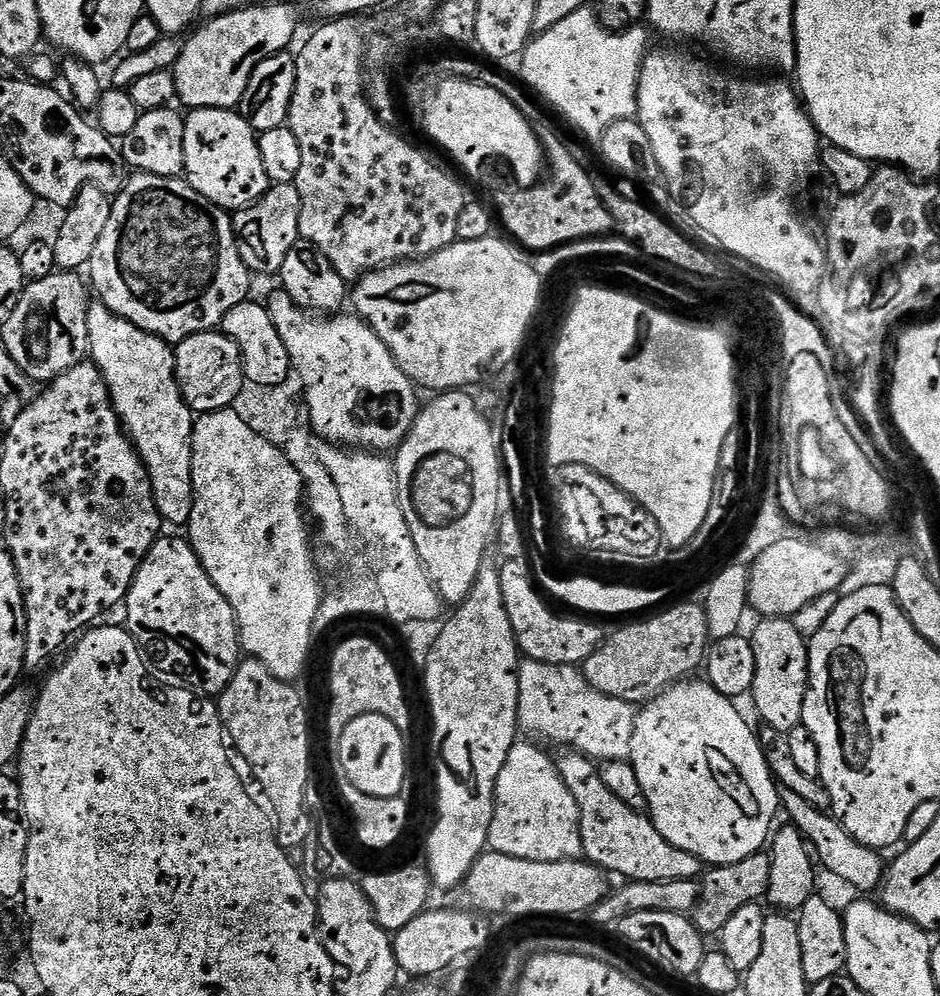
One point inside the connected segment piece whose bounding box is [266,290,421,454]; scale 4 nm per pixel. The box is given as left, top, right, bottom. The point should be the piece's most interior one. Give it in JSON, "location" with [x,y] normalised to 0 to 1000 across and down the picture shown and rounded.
{"location":[333,343]}

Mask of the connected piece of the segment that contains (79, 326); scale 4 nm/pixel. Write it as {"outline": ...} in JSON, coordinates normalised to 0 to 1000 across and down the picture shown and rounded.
{"outline":[[[61,271],[53,279],[35,281],[19,299],[19,307],[2,327],[2,344],[36,384],[54,384],[70,371],[90,364],[94,352],[96,289],[81,273]]]}

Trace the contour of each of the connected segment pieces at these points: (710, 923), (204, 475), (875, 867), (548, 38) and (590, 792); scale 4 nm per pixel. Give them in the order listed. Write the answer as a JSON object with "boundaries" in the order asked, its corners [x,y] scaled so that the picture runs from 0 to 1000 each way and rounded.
{"boundaries":[[[[810,853],[798,857],[798,861],[789,861],[789,865],[757,869],[748,877],[744,885],[745,901],[739,914],[734,917],[736,929],[750,942],[761,941],[777,926],[777,918],[781,914],[789,914],[789,910],[812,905],[819,890],[820,858]]],[[[237,410],[234,414],[218,414],[207,423],[204,431],[204,479],[206,480],[206,512],[202,524],[198,527],[198,538],[204,551],[211,556],[219,576],[232,588],[232,592],[245,604],[251,617],[251,627],[255,630],[255,650],[267,662],[277,663],[297,681],[315,685],[323,675],[323,666],[328,663],[328,654],[332,651],[335,618],[340,616],[340,606],[346,603],[347,592],[340,587],[340,574],[336,571],[336,562],[332,559],[332,538],[328,535],[329,519],[326,517],[324,482],[314,470],[311,459],[299,447],[291,446],[272,435],[257,424],[257,420],[247,410]]],[[[830,791],[830,805],[833,814],[838,814],[841,826],[847,830],[863,851],[870,853],[870,864],[881,876],[886,876],[894,884],[899,884],[906,892],[916,892],[916,897],[923,898],[927,892],[935,893],[943,879],[943,863],[930,851],[917,849],[904,836],[895,829],[894,824],[886,821],[880,814],[862,809],[857,801],[849,801],[845,793]]],[[[629,7],[616,8],[557,49],[557,65],[553,68],[556,83],[577,99],[584,100],[615,132],[641,138],[659,120],[671,120],[678,115],[681,68],[691,48],[683,29],[678,26],[663,34],[650,32]]],[[[612,753],[599,757],[600,760],[591,763],[591,772],[596,774],[598,785],[602,785],[602,793],[606,793],[606,797],[611,797],[611,805],[615,805],[620,862],[652,881],[664,880],[660,882],[668,886],[730,886],[746,883],[751,871],[749,864],[709,845],[693,821],[685,815],[668,811],[666,805],[662,805],[657,797],[651,796],[645,790],[645,785],[640,785],[635,764]]]]}

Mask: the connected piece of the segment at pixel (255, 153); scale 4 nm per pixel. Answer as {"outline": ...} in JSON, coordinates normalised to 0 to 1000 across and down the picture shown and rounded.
{"outline":[[[205,108],[196,122],[196,177],[215,199],[244,215],[267,209],[285,194],[287,182],[279,167],[277,142],[254,111]]]}

